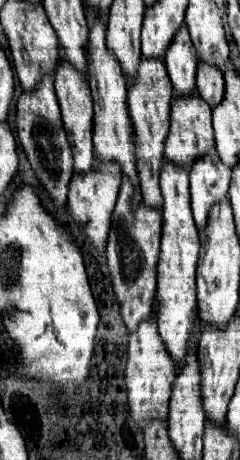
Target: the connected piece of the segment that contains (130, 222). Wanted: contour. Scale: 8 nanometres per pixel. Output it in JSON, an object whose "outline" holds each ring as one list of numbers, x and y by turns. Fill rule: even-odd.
{"outline":[[123,179,115,211,111,217,111,235,107,237,107,265,113,277,115,295,121,305,121,315,129,333,135,331,135,327,143,319,149,319,153,311,159,241,161,241,161,211,149,209,143,203,139,203,139,207,131,211,131,183]]}

